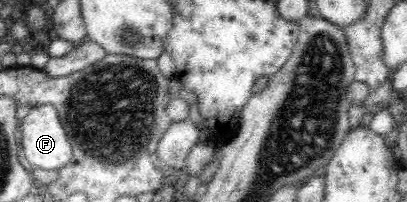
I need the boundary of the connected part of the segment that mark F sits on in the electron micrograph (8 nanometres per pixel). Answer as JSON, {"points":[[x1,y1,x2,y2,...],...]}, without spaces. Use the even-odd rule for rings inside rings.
{"points":[[53,105,31,108,20,124,18,139,31,167,62,169,72,157,72,145]]}

